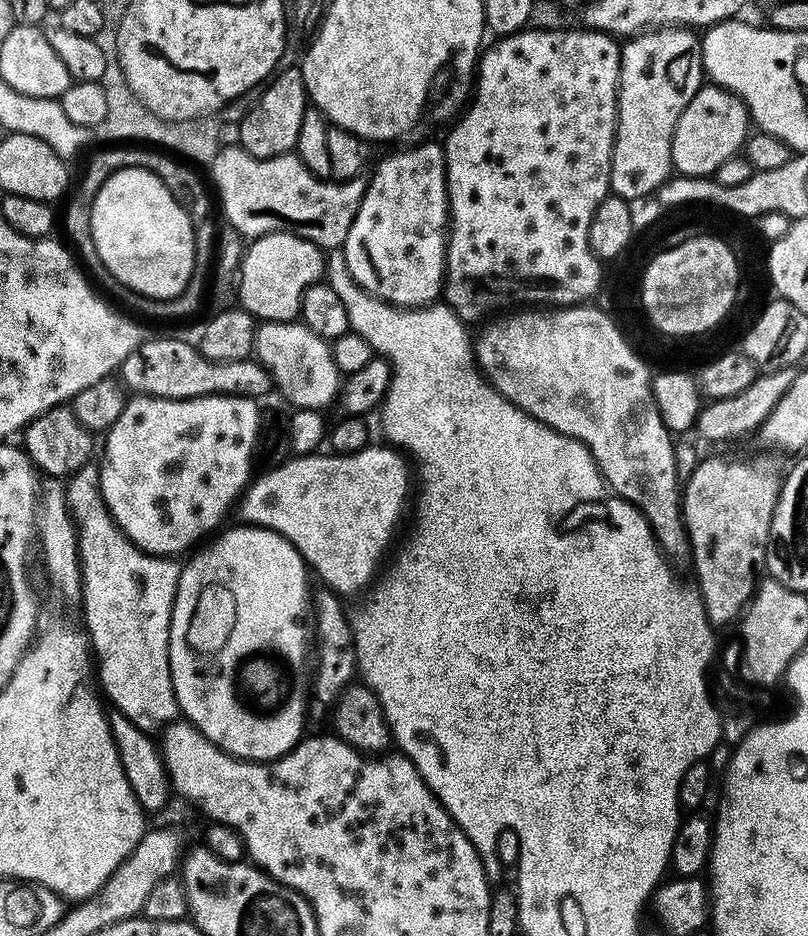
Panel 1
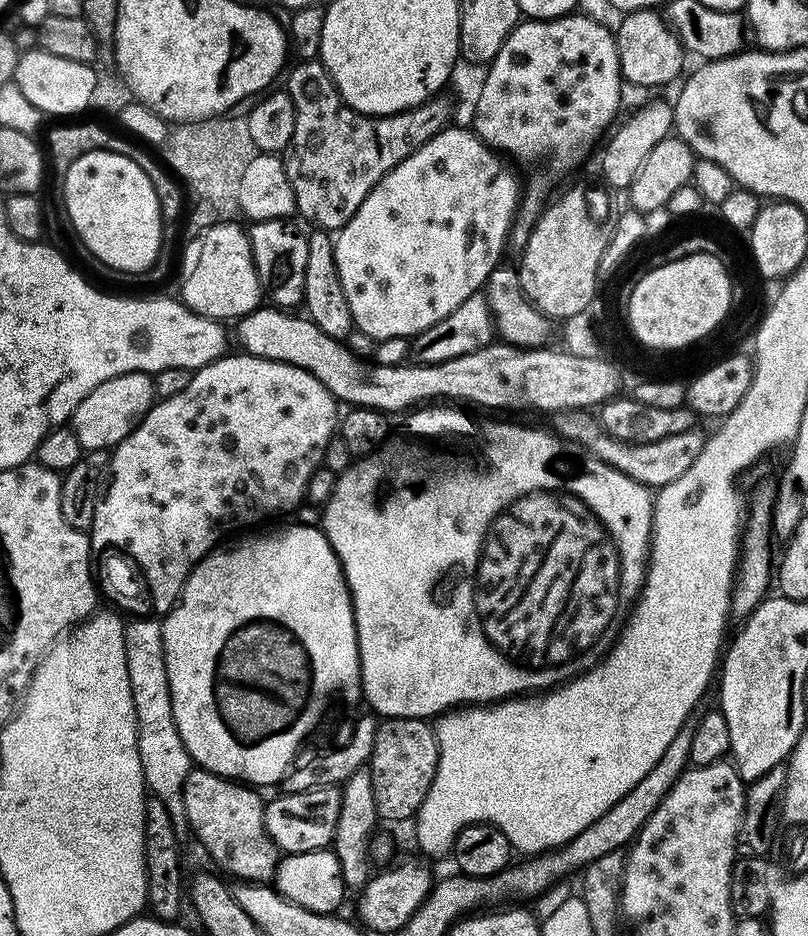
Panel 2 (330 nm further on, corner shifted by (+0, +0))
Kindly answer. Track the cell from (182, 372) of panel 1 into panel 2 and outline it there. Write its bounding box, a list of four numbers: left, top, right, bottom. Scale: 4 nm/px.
[70,372,158,452]

